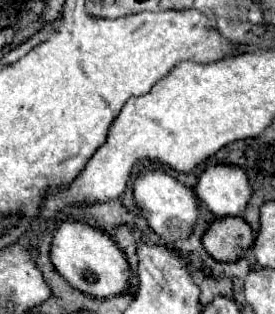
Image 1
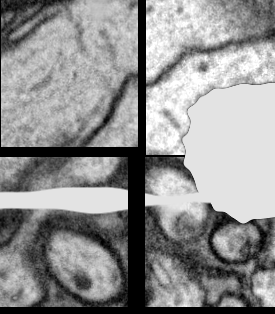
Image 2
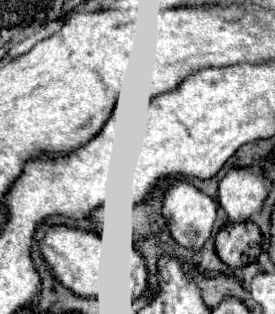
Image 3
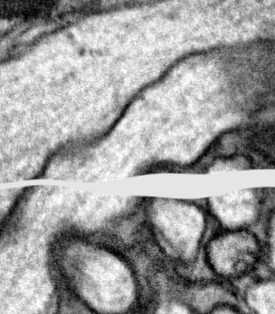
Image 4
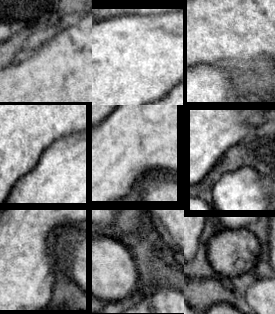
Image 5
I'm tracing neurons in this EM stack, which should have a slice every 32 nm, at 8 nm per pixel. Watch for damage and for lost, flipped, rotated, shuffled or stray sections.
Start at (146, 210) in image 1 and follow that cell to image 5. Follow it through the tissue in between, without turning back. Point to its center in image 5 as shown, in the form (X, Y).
(177, 214)

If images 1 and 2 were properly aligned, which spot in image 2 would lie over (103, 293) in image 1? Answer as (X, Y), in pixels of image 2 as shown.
(95, 298)

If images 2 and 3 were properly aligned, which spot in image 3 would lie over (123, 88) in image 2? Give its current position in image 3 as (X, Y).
(112, 105)

